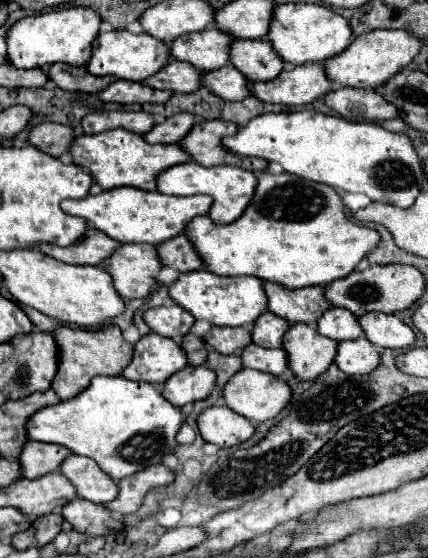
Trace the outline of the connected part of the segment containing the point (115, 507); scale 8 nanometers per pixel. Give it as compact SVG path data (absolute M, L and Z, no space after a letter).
M152 465L132 477L120 479L120 493L114 501L110 501L106 507L112 513L120 513L120 515L128 515L128 513L136 513L146 497L148 491L158 489L158 487L168 487L174 483L174 471L168 469L166 465Z

